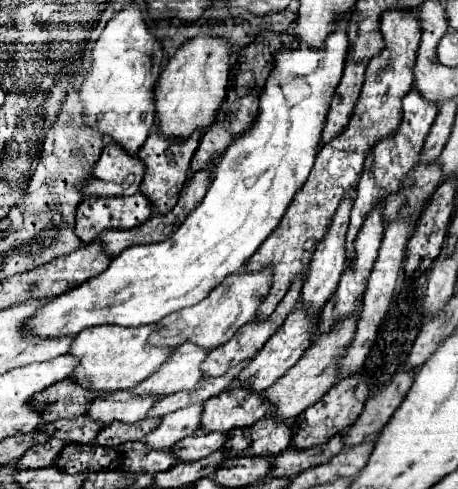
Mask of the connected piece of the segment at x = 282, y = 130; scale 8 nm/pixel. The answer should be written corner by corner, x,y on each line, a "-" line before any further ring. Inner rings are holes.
336,16
334,32
326,36
322,48
310,48
300,44
300,48
280,48
274,52
274,66
266,80
266,86
260,94
260,108
250,124
220,156
212,184
204,200
186,216
178,230
166,240
156,244
138,244
126,248
122,254
112,258
112,264
104,274
72,288
70,292
50,300
32,320
28,320
28,330
38,332
40,336
76,336
88,326
100,324
118,324
118,326
144,326
156,324
164,316
178,312
180,308
192,306
204,298
204,292
218,284
226,274
240,270
246,260
258,250
268,234
278,226
280,218
288,208
288,200
296,194
296,188
304,184
308,172
312,170
316,152
320,150
322,128
330,102
334,98
336,86
342,78
344,62
348,56
348,34
346,20

